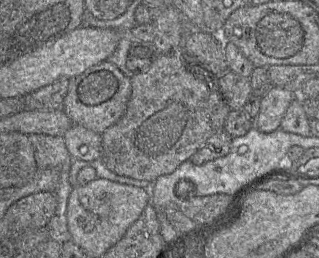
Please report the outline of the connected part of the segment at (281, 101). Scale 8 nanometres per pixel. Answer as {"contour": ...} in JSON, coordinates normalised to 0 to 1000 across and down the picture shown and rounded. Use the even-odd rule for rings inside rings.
{"contour":[[[853,333],[818,376],[815,422],[793,461],[793,488],[818,512],[846,516],[878,496],[884,457],[912,395],[937,368],[906,345]]]}

